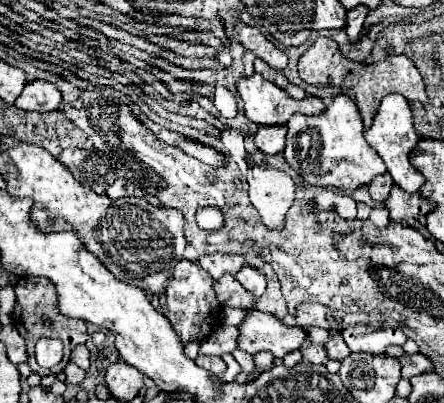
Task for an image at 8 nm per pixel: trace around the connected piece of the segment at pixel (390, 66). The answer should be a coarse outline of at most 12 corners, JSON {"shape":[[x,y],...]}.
{"shape":[[319,37],[297,63],[309,85],[347,89],[367,129],[381,99],[427,101],[405,55],[347,61]]}

